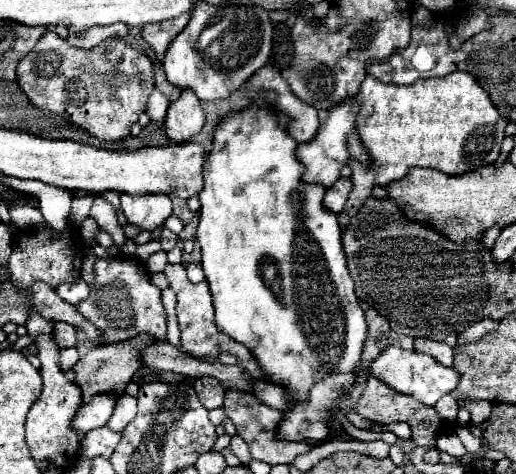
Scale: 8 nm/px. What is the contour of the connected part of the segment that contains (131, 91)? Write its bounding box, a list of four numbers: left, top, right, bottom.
[17,30,155,140]

